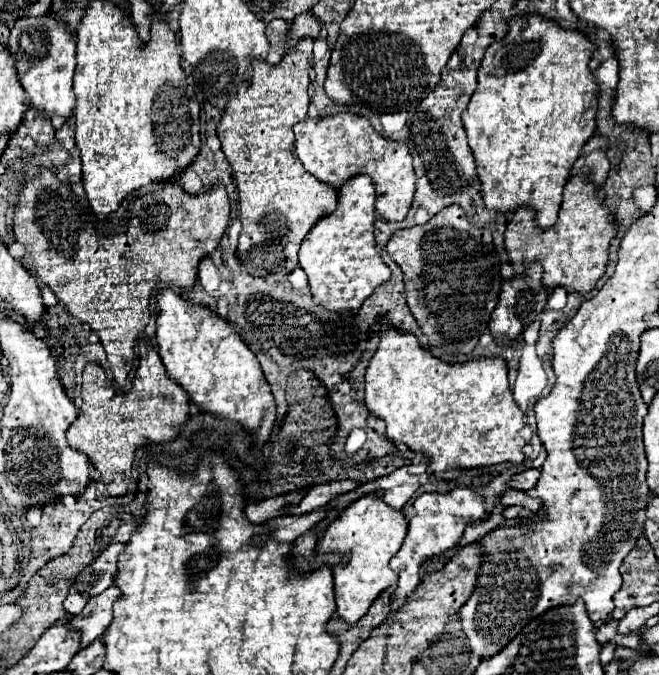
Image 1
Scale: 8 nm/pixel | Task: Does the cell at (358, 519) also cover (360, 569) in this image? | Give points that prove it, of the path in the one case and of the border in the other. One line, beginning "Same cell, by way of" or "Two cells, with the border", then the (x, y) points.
Same cell, by way of (372, 544)

